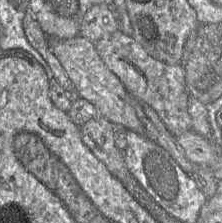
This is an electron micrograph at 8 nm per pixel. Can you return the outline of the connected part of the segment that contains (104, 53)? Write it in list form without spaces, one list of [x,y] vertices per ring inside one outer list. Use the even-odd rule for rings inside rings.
[[[121,30],[93,43],[100,58],[120,79],[129,94],[149,105],[175,137],[192,131],[192,121],[188,112],[190,93],[181,64],[168,65],[151,57],[132,36],[124,34]]]

